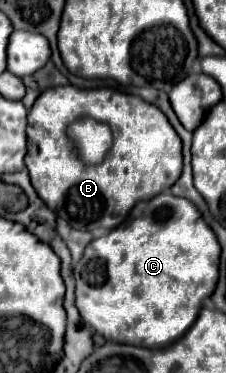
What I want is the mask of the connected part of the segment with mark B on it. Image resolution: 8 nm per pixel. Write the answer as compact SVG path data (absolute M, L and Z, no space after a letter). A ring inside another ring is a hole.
M71 84L43 90L27 116L25 166L39 198L77 230L113 230L127 218L135 202L169 190L181 174L181 138L167 116L139 96L115 88L81 90ZM81 116L107 122L115 142L101 164L87 166L71 154L67 126Z

